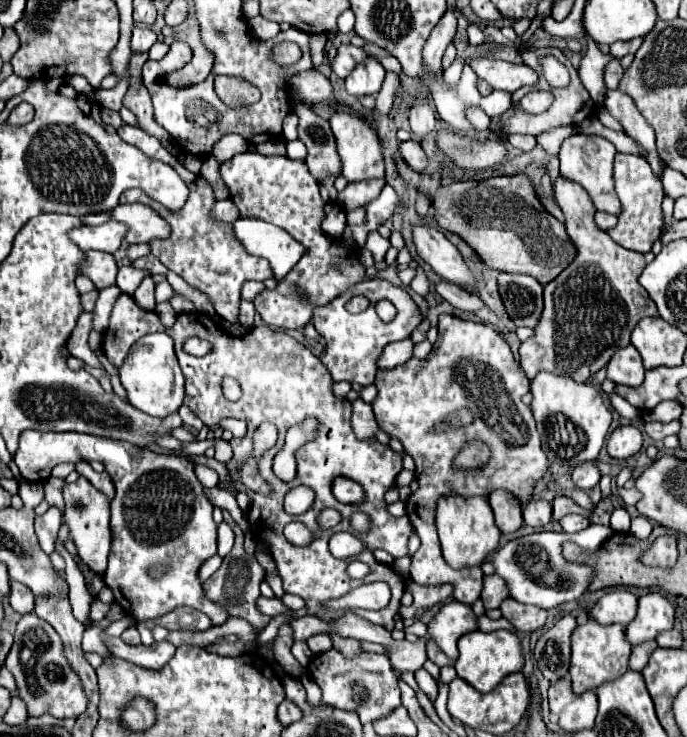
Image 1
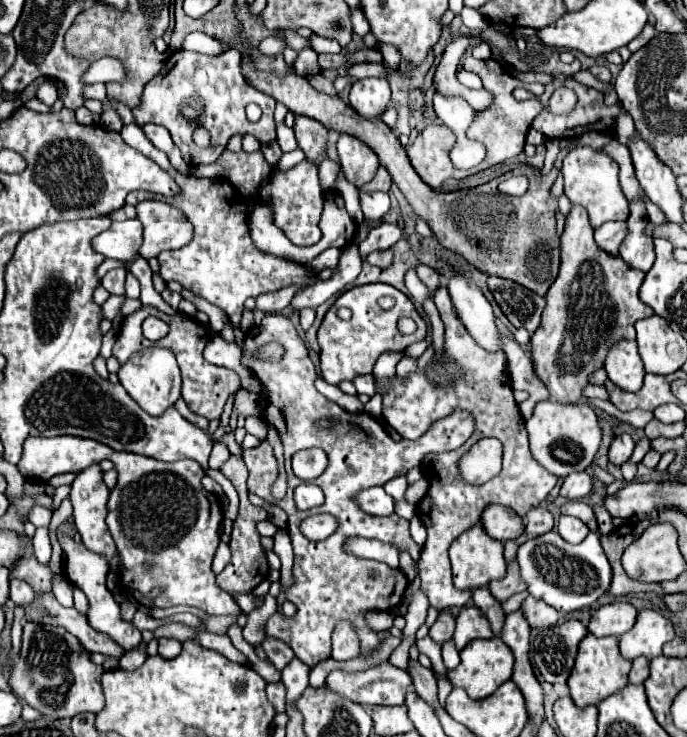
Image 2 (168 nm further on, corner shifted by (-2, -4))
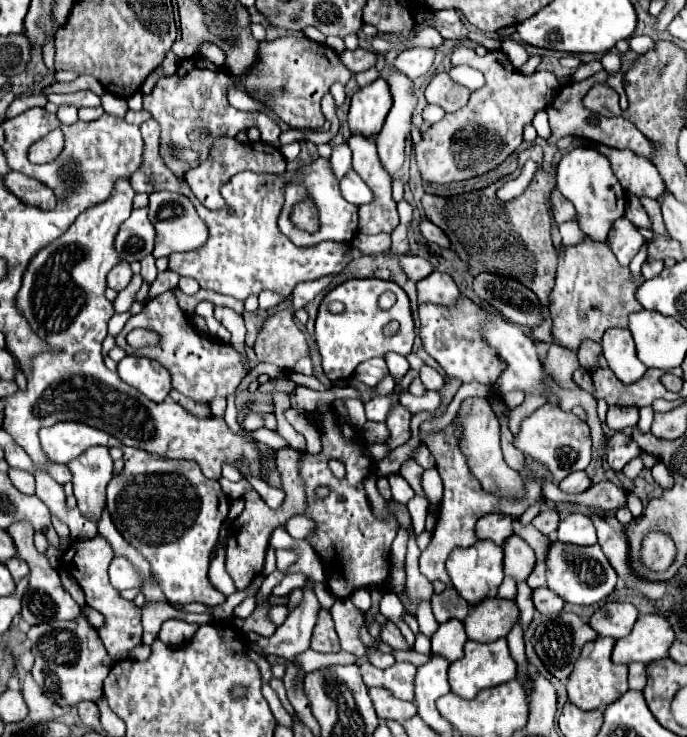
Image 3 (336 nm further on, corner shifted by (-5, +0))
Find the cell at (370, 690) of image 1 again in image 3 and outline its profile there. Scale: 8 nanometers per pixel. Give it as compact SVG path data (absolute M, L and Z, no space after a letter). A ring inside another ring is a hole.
M362 663L362 679L368 687L386 687L404 701L414 701L414 675L416 667L412 663L394 663L388 669Z

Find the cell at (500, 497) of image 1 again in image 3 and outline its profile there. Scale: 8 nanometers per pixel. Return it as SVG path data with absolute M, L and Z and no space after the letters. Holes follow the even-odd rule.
M492 513L492 515L480 517L476 523L476 537L494 541L496 545L504 545L506 537L510 537L512 533L514 533L512 531L512 517L508 517L508 515Z

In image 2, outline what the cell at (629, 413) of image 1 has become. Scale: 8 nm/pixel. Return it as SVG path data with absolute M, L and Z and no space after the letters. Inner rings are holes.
M587 385L585 391L583 391L583 395L589 397L589 399L605 399L605 401L609 401L607 389L605 387L597 387L597 385Z

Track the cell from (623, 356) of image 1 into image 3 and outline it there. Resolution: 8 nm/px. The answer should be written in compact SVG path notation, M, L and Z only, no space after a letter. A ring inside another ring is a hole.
M608 329L601 341L608 367L622 383L634 383L646 373L644 363L636 357L634 341L628 329Z

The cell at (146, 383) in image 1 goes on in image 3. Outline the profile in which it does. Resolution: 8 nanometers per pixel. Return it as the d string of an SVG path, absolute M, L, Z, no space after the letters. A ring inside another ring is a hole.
M126 355L118 363L118 375L128 385L136 387L140 393L144 393L148 399L152 399L156 403L164 401L164 397L172 389L168 371L158 361L152 361L146 357Z

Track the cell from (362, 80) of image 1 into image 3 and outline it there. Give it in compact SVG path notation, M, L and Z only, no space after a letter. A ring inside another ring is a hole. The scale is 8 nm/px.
M376 79L368 87L362 87L354 93L350 111L348 111L348 125L352 135L374 137L380 133L384 119L392 107L392 95L388 83L384 79Z

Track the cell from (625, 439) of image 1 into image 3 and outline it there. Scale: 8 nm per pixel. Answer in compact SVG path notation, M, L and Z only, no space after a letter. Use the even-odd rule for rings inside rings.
M614 433L606 443L606 461L614 471L622 471L624 465L640 455L640 447L630 435Z

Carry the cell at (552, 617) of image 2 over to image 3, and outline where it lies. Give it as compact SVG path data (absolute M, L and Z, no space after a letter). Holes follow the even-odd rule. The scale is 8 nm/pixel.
M548 587L536 589L534 595L532 595L532 599L534 599L536 609L538 609L542 615L554 615L554 613L560 613L562 607L564 607L564 599L558 597L556 593L552 593Z

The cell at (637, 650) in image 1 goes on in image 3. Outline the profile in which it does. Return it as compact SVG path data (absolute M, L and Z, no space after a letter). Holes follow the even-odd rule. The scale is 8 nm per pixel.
M632 663L632 665L628 665L628 669L630 669L630 673L628 673L630 689L642 691L646 685L646 667L640 663Z

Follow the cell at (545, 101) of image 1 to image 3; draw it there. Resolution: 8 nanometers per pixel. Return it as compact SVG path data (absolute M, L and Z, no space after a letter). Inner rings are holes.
M458 47L452 53L452 63L468 63L470 67L480 69L486 75L486 85L470 93L470 99L462 109L446 113L442 121L434 123L422 135L422 141L414 146L416 165L422 179L438 185L466 181L496 169L520 147L522 127L532 121L538 109L550 105L562 87L550 71L522 75L512 67L510 59L502 51L488 51L484 57L478 57L472 49Z

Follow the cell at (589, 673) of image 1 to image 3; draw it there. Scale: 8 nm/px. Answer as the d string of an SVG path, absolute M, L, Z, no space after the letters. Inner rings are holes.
M598 637L596 641L584 645L582 655L578 657L572 675L568 677L566 689L568 689L568 699L582 711L594 711L594 709L604 709L606 705L614 703L628 691L628 667L626 665L614 665L610 659L612 647L614 647L612 637Z

